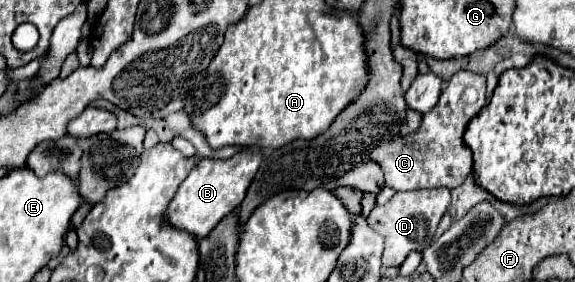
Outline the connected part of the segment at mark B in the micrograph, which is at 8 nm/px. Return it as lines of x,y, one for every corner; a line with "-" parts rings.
245,148
227,160
201,158
197,166
179,186
169,210
167,222
195,234
197,238
207,236
227,214
231,214
245,198
245,192
263,160
263,152
257,148

